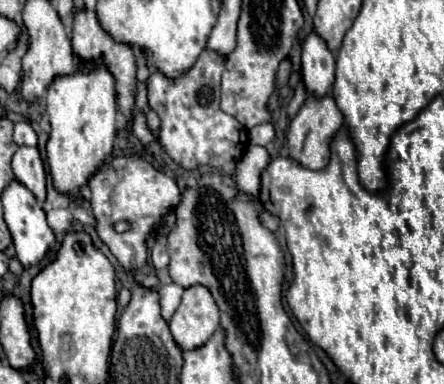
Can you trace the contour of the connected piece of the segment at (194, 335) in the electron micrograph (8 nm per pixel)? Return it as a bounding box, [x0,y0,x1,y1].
[170,284,220,350]

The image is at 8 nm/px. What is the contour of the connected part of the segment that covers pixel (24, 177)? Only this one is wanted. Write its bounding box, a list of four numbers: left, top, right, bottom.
[12,146,46,204]

